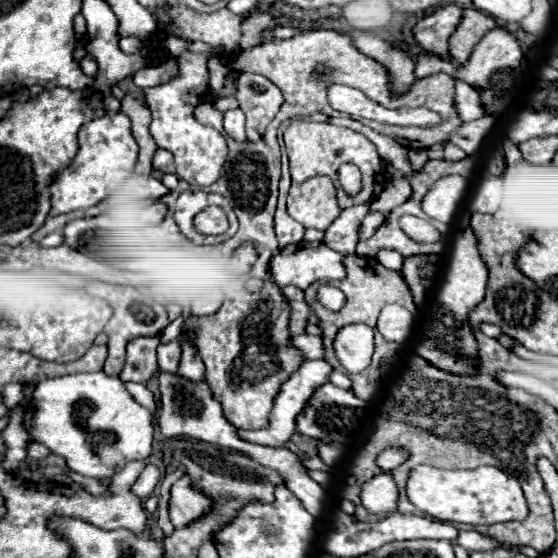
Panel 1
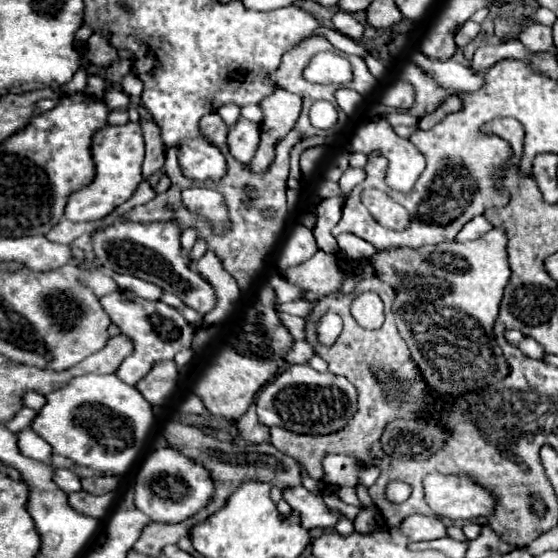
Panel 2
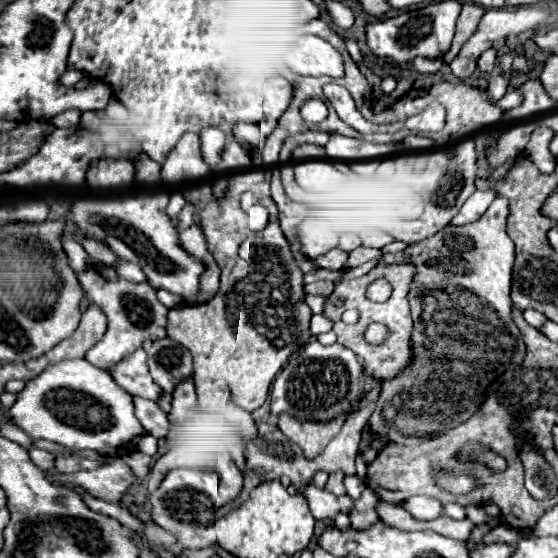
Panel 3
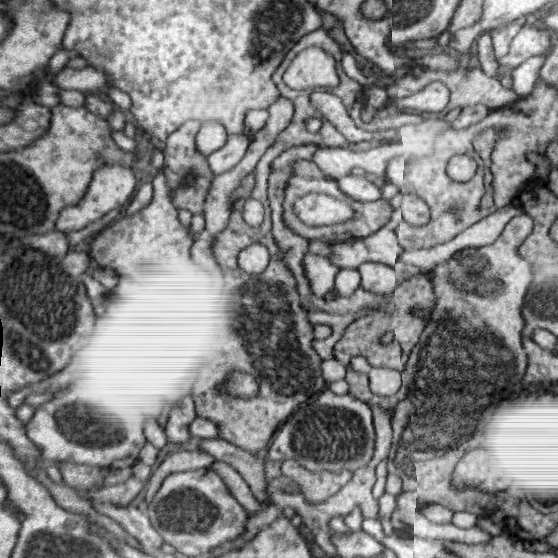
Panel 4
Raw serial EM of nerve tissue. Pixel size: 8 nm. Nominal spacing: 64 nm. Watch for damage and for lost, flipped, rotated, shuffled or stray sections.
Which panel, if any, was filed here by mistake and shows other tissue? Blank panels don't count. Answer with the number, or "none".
none

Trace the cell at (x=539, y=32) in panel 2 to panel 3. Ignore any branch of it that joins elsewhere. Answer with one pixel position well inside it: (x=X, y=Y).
(x=555, y=75)

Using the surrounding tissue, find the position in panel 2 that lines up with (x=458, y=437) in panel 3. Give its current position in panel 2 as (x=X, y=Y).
(x=454, y=458)

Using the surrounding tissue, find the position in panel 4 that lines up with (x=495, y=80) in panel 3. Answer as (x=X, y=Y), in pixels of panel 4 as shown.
(x=497, y=62)

